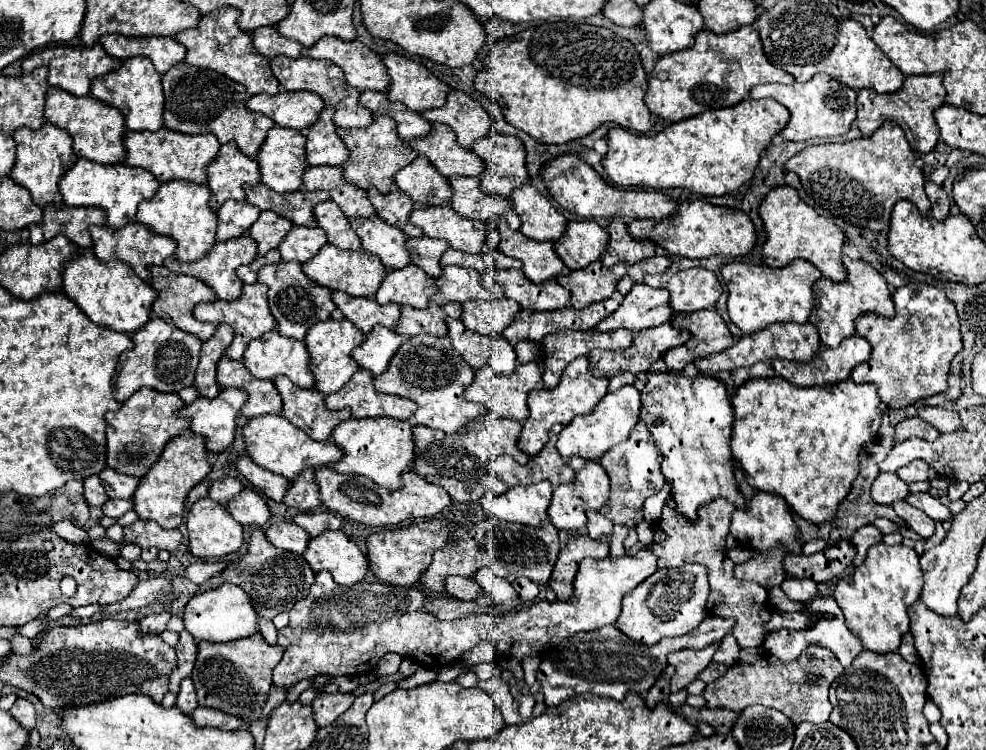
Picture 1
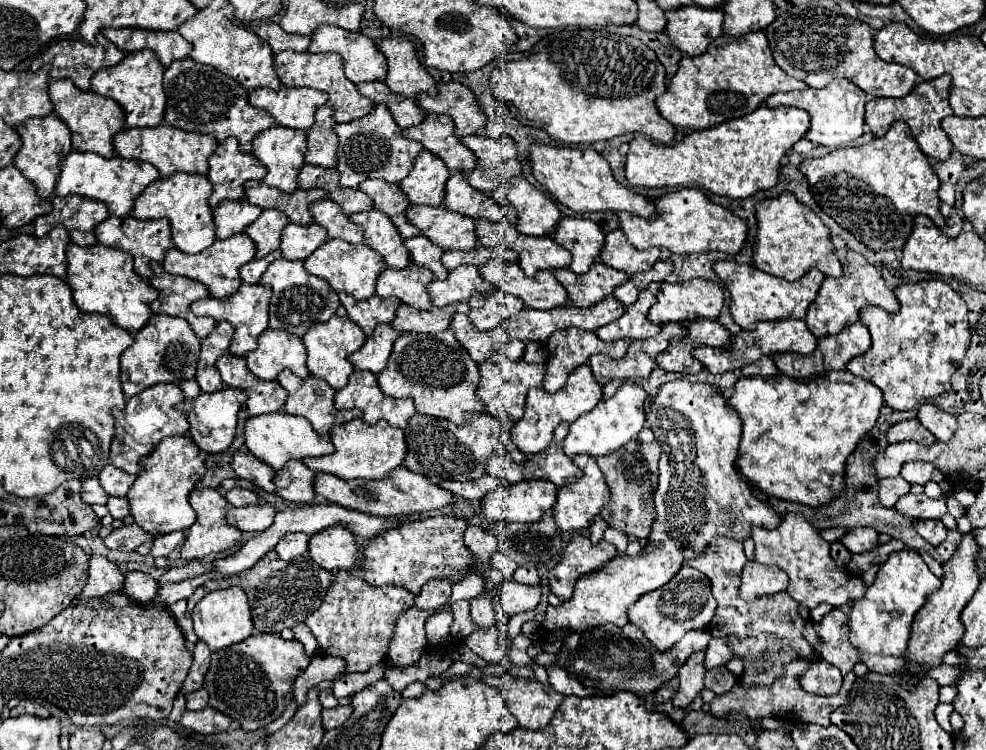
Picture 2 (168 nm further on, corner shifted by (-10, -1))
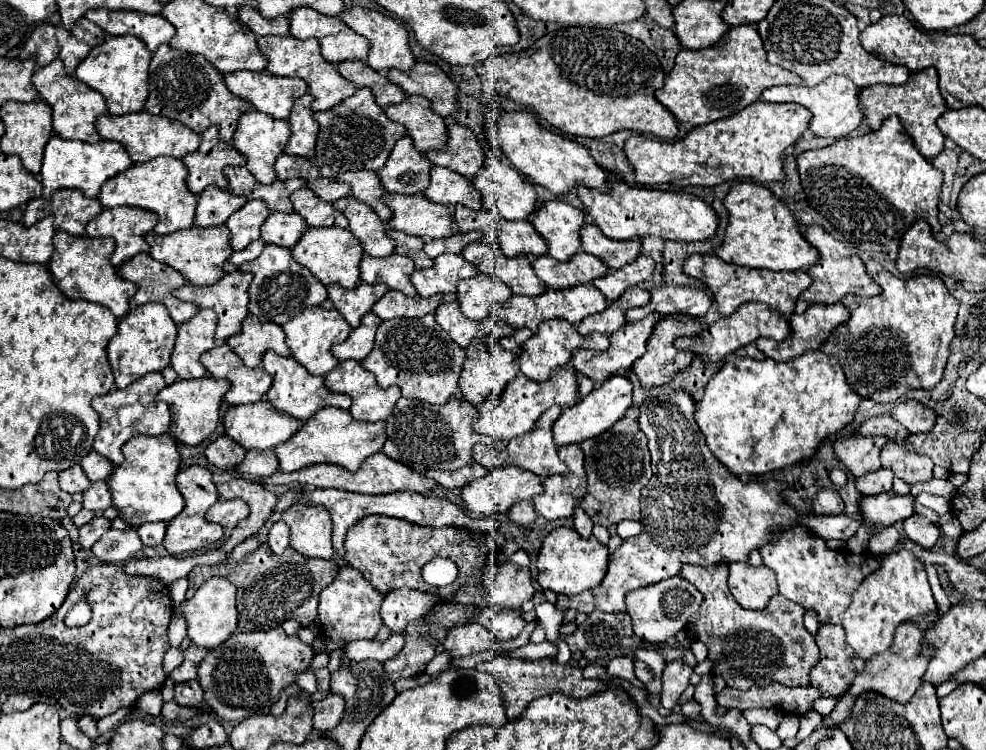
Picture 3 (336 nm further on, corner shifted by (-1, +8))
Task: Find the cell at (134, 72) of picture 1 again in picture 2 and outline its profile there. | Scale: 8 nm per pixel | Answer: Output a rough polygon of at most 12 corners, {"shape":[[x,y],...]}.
{"shape":[[151,50],[99,70],[91,90],[113,98],[129,128],[163,122],[165,68]]}

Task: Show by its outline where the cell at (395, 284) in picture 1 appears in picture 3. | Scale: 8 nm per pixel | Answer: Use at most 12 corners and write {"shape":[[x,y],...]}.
{"shape":[[364,255],[360,279],[416,295],[414,261],[406,255]]}

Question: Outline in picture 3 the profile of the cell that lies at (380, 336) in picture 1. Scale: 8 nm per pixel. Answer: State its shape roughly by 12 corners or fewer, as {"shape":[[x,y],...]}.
{"shape":[[370,311],[350,337],[332,347],[340,361],[362,361],[374,347],[380,319]]}

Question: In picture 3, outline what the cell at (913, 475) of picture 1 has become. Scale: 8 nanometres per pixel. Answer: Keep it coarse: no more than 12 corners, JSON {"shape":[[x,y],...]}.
{"shape":[[908,439],[884,443],[880,461],[910,485],[932,479],[934,463]]}

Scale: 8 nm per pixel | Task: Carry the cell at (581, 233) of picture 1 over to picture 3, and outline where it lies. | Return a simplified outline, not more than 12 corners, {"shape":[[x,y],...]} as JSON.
{"shape":[[540,201],[532,227],[550,257],[568,261],[580,249],[582,209]]}

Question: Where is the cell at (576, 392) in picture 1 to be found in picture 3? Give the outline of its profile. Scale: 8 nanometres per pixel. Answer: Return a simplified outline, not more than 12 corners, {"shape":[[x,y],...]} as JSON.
{"shape":[[576,369],[544,383],[520,373],[496,405],[482,403],[474,429],[510,441],[552,405],[572,407]]}

